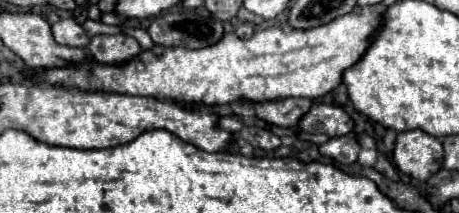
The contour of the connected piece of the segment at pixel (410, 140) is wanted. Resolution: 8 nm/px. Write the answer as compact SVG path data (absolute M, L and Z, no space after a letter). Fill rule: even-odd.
M414 129L398 133L394 147L394 165L400 173L418 181L428 181L432 173L442 169L442 143L440 139Z

